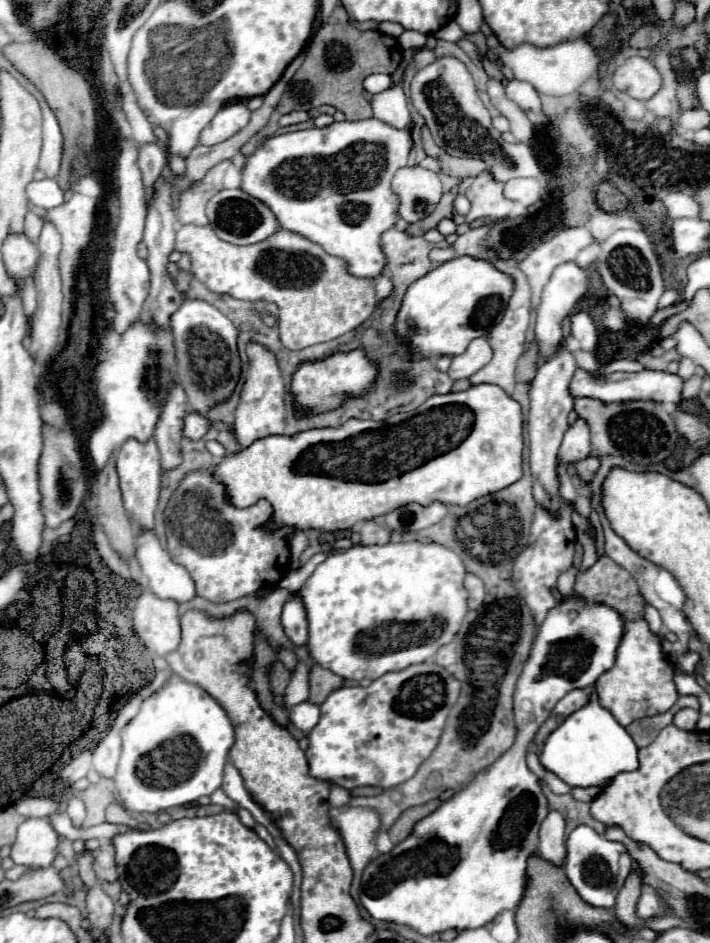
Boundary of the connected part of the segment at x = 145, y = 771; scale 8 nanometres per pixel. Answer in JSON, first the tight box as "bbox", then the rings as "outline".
{"bbox":[115,682,235,812],"outline":[[[173,682],[153,692],[141,704],[139,714],[125,726],[123,752],[115,774],[115,798],[129,812],[161,812],[167,808],[195,802],[201,796],[211,796],[223,782],[223,768],[235,734],[229,716],[221,704],[199,686],[189,682]]]}

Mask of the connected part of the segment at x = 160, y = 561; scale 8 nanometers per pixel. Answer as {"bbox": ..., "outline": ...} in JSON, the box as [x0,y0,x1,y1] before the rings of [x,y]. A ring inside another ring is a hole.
{"bbox":[135,532,195,602],"outline":[[[141,532],[137,536],[135,558],[141,566],[143,576],[149,582],[149,588],[165,600],[185,602],[195,598],[195,582],[189,572],[175,564],[169,554],[161,548],[153,532]]]}

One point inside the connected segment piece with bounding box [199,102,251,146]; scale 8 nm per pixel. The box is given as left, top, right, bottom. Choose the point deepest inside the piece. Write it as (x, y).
(230, 119)

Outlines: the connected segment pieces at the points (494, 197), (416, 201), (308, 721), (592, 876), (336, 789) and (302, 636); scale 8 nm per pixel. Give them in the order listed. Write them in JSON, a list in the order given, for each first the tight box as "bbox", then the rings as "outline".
[{"bbox":[465,172,513,222],"outline":[[[491,172],[479,174],[465,192],[465,196],[471,200],[467,222],[473,222],[477,218],[489,218],[493,222],[507,218],[513,210],[513,202],[503,196],[503,188],[505,184],[495,180]]]},{"bbox":[393,166,443,224],"outline":[[[421,166],[401,168],[393,178],[393,190],[401,198],[399,216],[409,224],[429,216],[429,206],[437,206],[443,196],[439,174]]]},{"bbox":[291,702,319,734],"outline":[[[301,702],[301,704],[293,706],[291,722],[297,730],[301,730],[303,734],[309,734],[313,730],[313,726],[317,726],[317,722],[319,722],[319,706],[311,704],[311,702]]]},{"bbox":[563,826,633,908],"outline":[[[579,826],[567,840],[567,864],[563,866],[569,882],[575,886],[579,896],[591,906],[613,908],[615,898],[633,868],[633,858],[627,854],[623,844],[611,842],[605,836],[597,834],[589,826]]]},{"bbox":[329,786,351,808],"outline":[[[333,786],[331,788],[331,794],[329,794],[329,804],[333,808],[341,808],[341,806],[347,806],[351,802],[351,794],[349,790],[341,788],[341,786]]]},{"bbox":[281,596,307,646],"outline":[[[293,596],[285,606],[281,614],[281,624],[291,640],[293,646],[303,646],[307,642],[307,618],[305,618],[305,608],[303,602]]]}]

